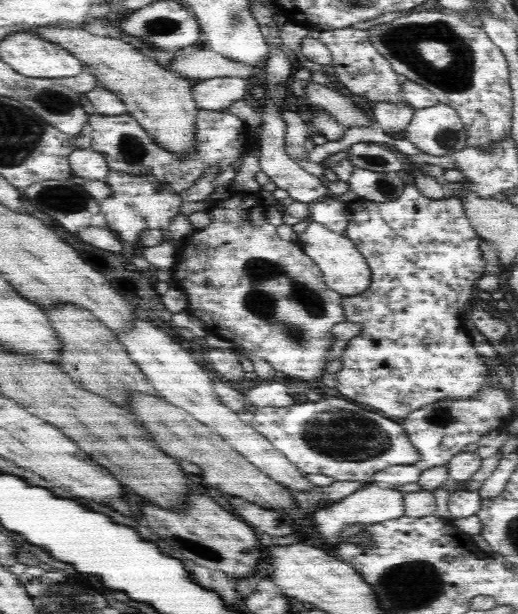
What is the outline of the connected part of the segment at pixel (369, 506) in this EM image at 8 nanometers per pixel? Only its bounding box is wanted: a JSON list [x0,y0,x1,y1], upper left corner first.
[311,482,405,545]

